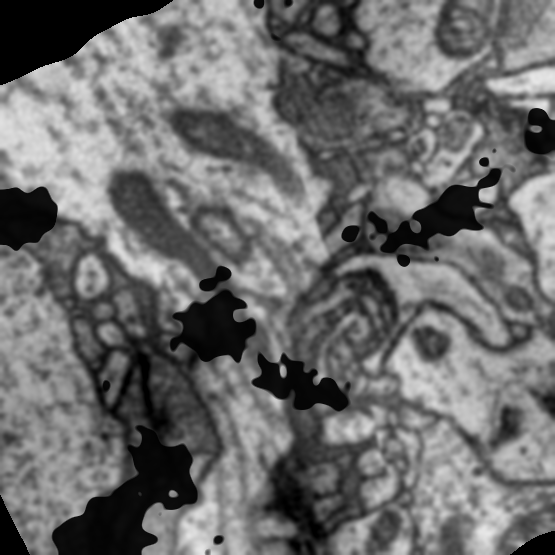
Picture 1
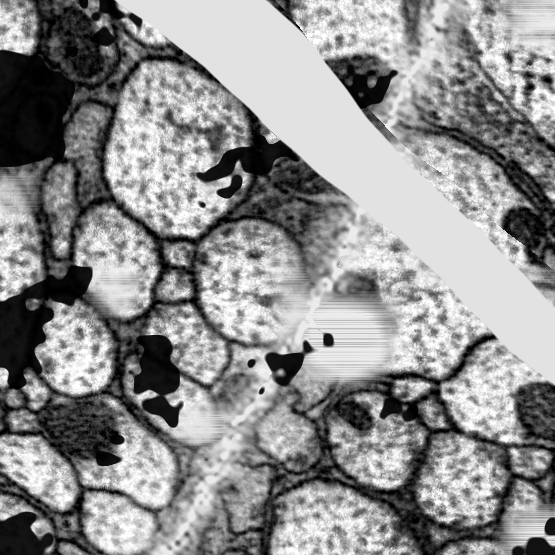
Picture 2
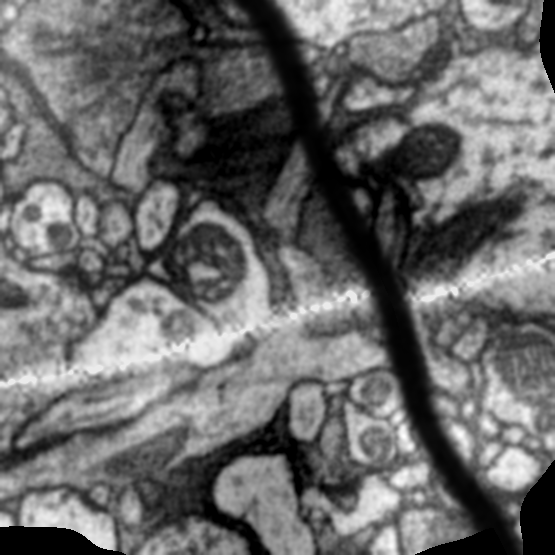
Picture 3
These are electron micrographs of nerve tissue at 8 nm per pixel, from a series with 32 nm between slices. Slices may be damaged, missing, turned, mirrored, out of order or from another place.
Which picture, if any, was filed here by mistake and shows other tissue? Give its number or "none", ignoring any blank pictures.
2

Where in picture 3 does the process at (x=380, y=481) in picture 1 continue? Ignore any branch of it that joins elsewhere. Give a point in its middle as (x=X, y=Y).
(x=87, y=211)

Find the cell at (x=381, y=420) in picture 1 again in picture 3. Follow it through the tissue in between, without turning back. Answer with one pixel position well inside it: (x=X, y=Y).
(x=116, y=221)

